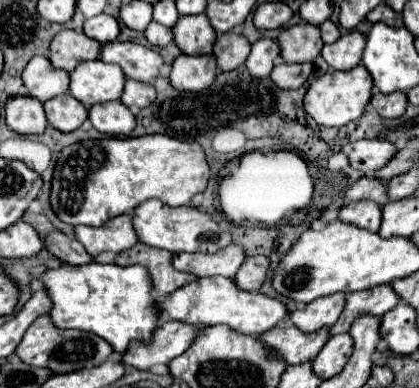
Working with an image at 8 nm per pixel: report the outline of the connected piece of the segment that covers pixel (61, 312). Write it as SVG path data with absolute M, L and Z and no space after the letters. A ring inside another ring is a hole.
M97 261L87 265L61 263L55 269L45 269L37 275L37 279L43 283L45 293L53 303L47 315L55 327L91 331L103 337L117 353L123 353L133 339L147 341L157 327L159 309L153 297L151 279L147 269L139 265L121 267Z

